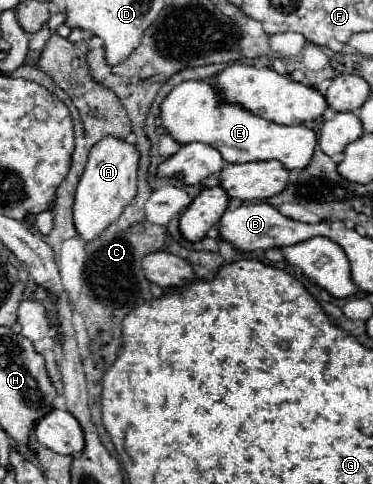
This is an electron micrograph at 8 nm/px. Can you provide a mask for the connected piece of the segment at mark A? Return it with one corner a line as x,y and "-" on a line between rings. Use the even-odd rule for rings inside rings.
106,136
98,144
94,144
82,180
76,188
76,200
74,200
74,224
84,240
88,242
94,240
104,228
108,228
122,214
122,210
136,196
138,160
140,152
136,144
130,144
124,138

